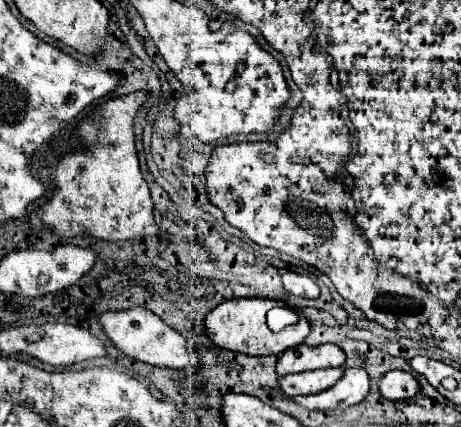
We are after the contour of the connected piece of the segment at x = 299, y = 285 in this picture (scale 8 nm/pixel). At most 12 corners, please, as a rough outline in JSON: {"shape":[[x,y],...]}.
{"shape":[[296,272],[282,276],[284,288],[294,296],[318,298],[318,284]]}

